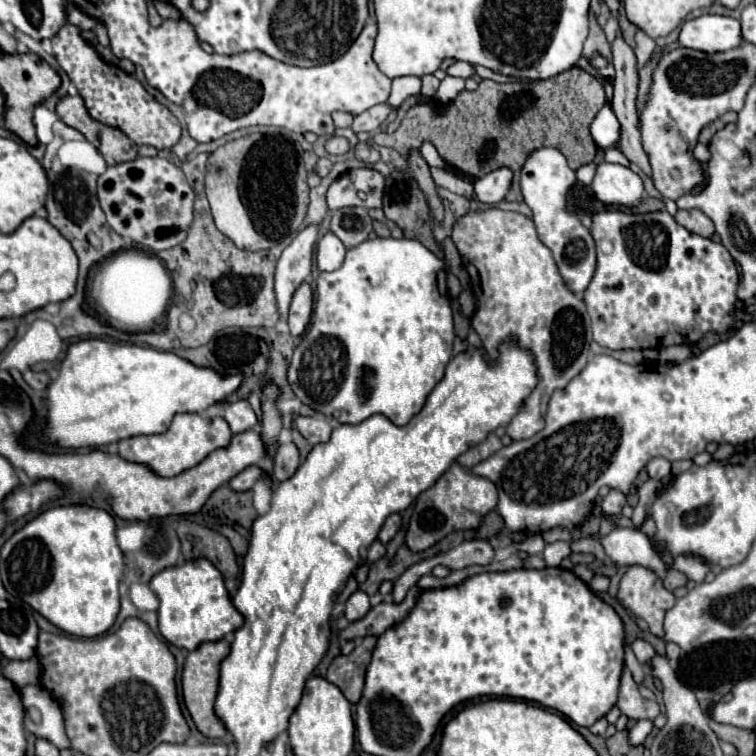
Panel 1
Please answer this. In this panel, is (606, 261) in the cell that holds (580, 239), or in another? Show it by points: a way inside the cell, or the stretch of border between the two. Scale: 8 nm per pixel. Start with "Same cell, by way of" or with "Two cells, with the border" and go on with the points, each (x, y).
Two cells, with the border (582, 296), (595, 274), (597, 264), (596, 245), (590, 229)

